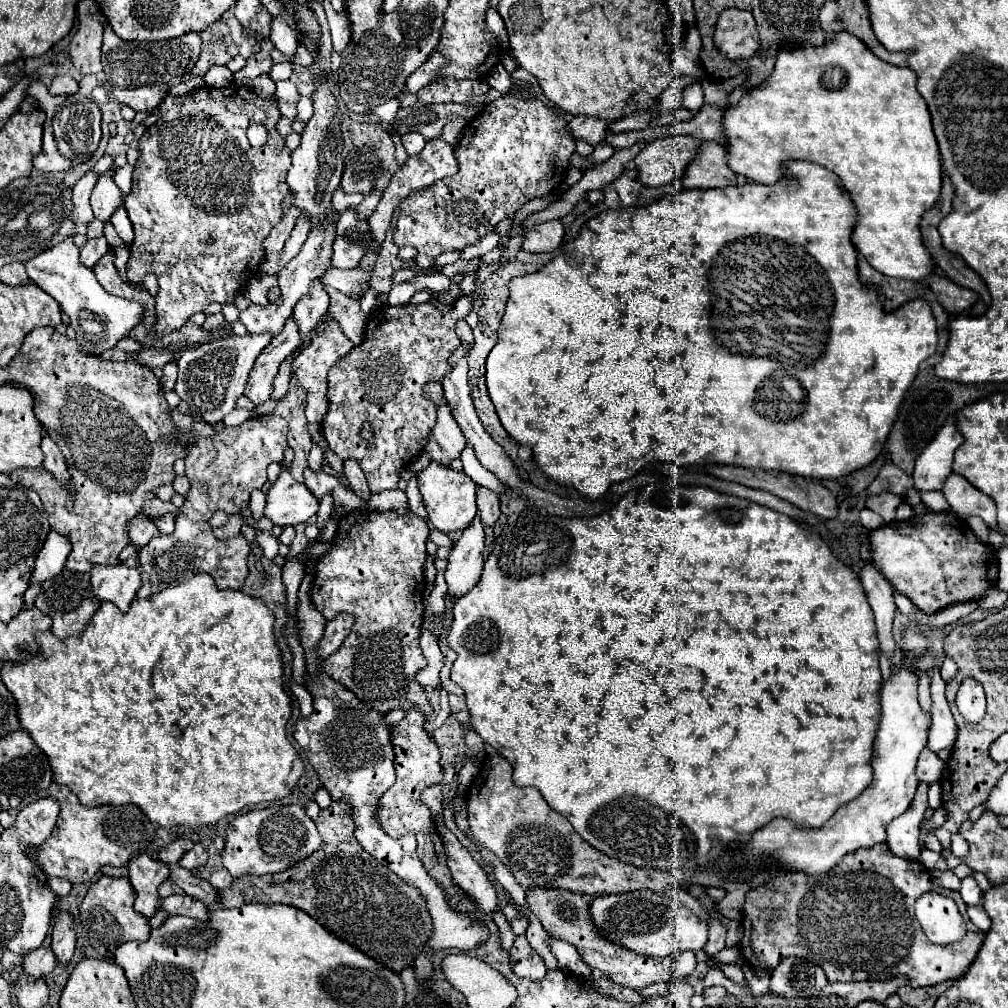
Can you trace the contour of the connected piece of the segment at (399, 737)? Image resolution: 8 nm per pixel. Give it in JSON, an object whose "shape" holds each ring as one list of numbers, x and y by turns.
{"shape":[[411,709,407,713,407,717,395,725,395,733,393,733,393,747,395,747,395,769,397,769,397,781,395,785,383,793,383,797,379,799,379,823,383,825,383,831,389,833,389,836,396,838,402,837,405,833,415,833,417,837,417,855,423,861,423,865,429,869,429,875,435,877,445,893,451,897,453,905,457,905,459,909,478,909,475,903,467,897,467,895,453,884,451,871,447,867,445,861,445,851,443,851,443,843,439,833,435,833,435,823,431,823,431,813,425,807,425,803,421,801,421,791,429,785,439,785,443,781,443,769,439,765,439,749,433,743,433,739,423,731,423,721,425,717,421,715,421,711]]}

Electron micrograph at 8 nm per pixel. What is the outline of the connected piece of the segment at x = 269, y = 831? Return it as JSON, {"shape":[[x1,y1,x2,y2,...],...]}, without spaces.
{"shape":[[273,805,267,809,247,811,235,817,227,827,225,849,221,853,223,867,233,875,267,875,289,869,291,865,303,861,321,845,321,837,315,823,305,815,299,805]]}

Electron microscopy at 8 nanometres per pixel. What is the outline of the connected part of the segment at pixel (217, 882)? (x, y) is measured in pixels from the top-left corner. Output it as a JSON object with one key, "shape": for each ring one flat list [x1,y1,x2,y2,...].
{"shape":[[219,869,219,871,213,871,211,873,211,877,209,877,209,883,215,887,215,889,227,889,229,885,231,885,231,881,233,881,233,877,225,871,225,869]]}

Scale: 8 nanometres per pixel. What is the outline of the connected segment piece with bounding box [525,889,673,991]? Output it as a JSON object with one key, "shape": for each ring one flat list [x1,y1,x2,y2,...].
{"shape":[[529,889,525,895,527,901,527,909,541,921,543,929,555,937,555,939,563,939,571,945,575,945,575,949,579,951,579,955,583,957,583,961,593,967,593,969,601,969,605,973,611,975,611,979,617,985,641,991,643,987,649,987,653,983,659,981,669,981,671,979,671,957,643,957,639,953,631,953,629,949,623,949,619,945,615,945,613,941,607,941,605,937,599,937,599,933,595,933,595,925,591,925,591,913,589,913,589,905,597,895,585,895,585,893,571,893,565,889]]}

